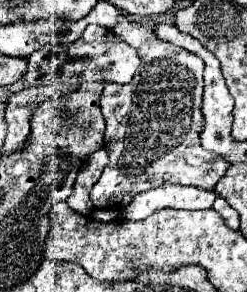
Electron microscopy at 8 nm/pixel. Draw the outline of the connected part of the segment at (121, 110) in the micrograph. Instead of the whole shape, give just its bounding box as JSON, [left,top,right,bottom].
[91,17,229,209]

